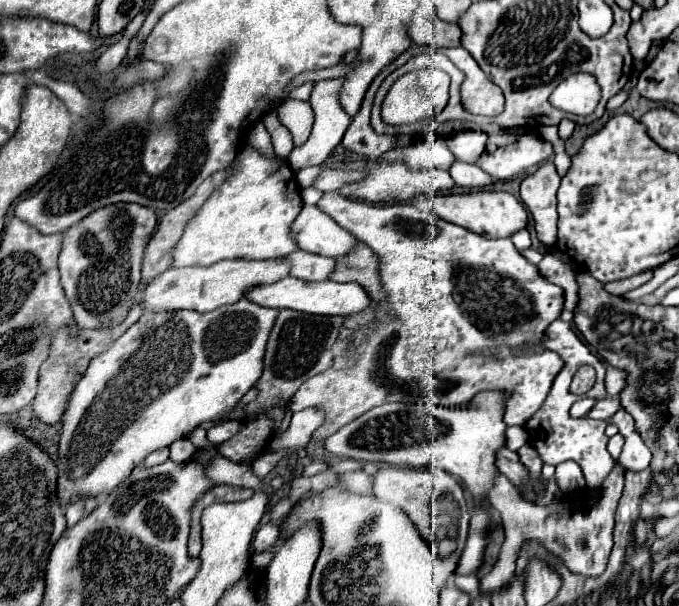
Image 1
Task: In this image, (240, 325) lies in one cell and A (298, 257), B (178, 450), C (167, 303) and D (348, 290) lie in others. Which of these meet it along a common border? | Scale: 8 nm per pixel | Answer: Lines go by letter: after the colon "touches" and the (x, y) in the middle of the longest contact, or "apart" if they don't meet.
A: apart
B: touches (178, 439)
C: touches (194, 309)
D: touches (259, 304)

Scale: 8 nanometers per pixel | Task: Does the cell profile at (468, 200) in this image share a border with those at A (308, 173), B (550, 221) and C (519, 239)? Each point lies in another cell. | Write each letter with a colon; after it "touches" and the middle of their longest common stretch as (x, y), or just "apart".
A: apart
B: touches (524, 206)
C: touches (517, 231)

